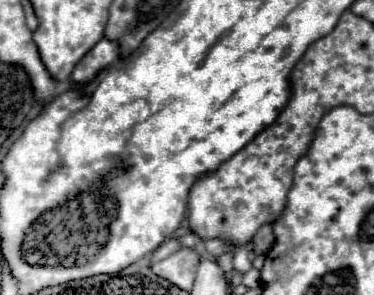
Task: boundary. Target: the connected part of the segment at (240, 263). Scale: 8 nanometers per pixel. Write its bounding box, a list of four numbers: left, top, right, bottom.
[233,247,252,275]

